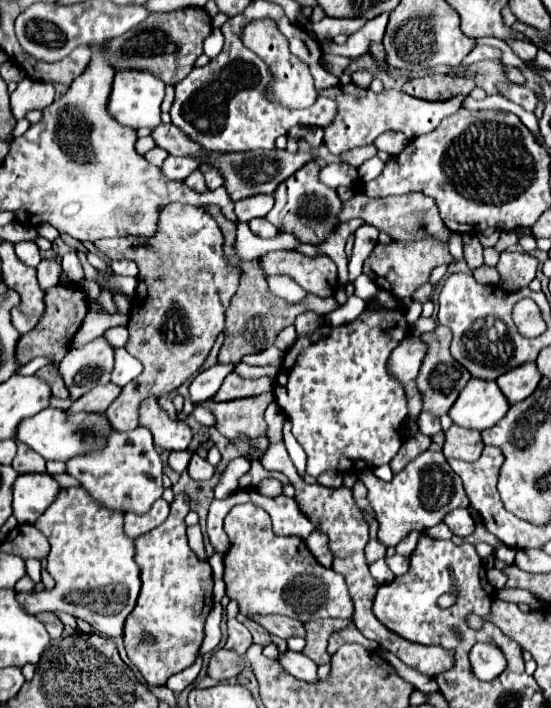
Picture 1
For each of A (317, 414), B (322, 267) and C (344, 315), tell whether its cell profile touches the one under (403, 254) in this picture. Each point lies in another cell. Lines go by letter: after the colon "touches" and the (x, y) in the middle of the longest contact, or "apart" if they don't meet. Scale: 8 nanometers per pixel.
A: touches (389, 291)
B: apart
C: apart

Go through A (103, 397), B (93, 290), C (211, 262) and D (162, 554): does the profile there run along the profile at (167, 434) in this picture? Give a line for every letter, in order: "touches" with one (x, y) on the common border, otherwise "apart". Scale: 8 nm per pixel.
A: apart
B: apart
C: touches (141, 403)
D: apart

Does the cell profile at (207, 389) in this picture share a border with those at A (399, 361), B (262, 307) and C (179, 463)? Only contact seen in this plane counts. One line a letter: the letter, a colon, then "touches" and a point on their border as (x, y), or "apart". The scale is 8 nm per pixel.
A: apart
B: touches (226, 363)
C: apart

